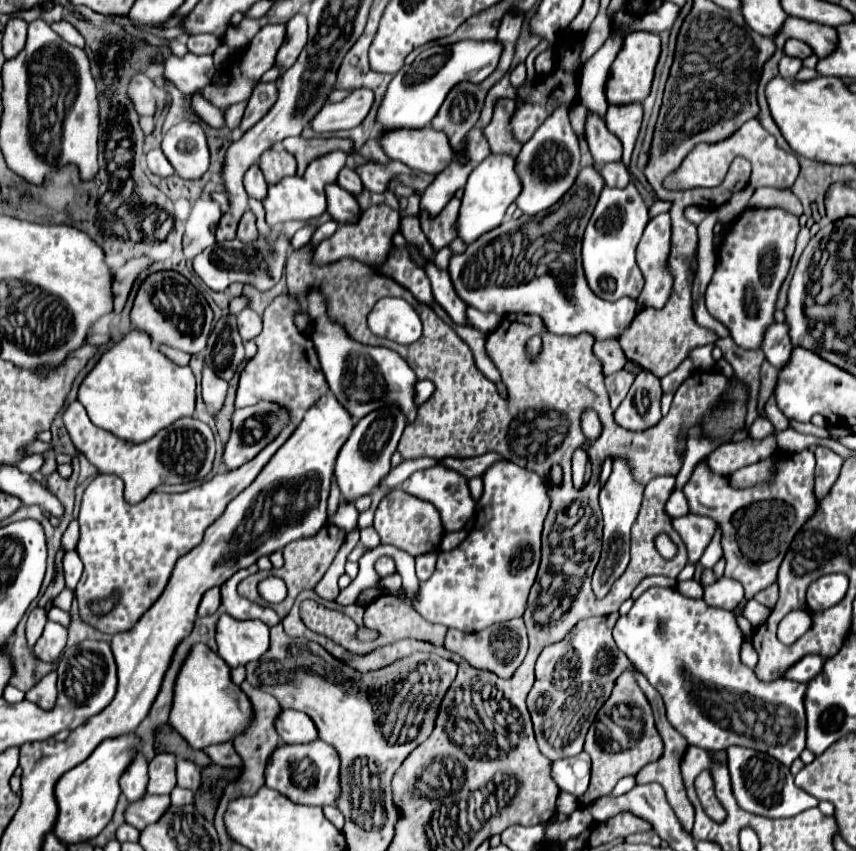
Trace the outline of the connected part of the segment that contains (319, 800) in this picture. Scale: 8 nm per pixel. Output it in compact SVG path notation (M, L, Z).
M320 739L296 745L280 743L266 763L264 779L266 787L280 791L294 803L318 807L334 805L334 799L338 799L338 755L334 755L334 749Z

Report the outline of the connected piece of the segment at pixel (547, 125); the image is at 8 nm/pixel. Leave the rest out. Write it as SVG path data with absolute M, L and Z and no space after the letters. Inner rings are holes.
M556 107L550 119L546 119L538 127L538 131L524 143L520 155L516 157L516 171L524 187L522 195L516 199L516 205L526 215L536 215L548 209L572 187L580 171L580 149L578 149L578 137L570 125L566 107Z

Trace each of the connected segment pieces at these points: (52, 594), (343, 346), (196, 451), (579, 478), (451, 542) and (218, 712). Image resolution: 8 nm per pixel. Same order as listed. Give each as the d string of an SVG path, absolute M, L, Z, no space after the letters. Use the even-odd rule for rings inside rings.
M62 547L59 548L56 558L55 565L57 569L57 574L54 577L53 581L47 588L43 597L41 597L37 603L38 607L44 607L49 600L53 600L65 587L64 575L63 575L63 566L62 559L64 556L64 551Z
M314 289L308 293L310 295L306 295L306 299L308 299L308 315L312 321L312 341L316 345L322 369L338 403L342 403L342 407L350 415L354 415L354 419L368 415L370 411L386 403L400 403L408 415L408 423L412 423L416 419L416 407L412 401L414 399L412 387L416 383L414 371L396 351L390 351L386 347L364 345L352 339L340 323L334 323L330 319L326 297L322 295L322 291Z
M72 401L64 415L62 415L64 427L68 429L68 435L74 443L74 447L86 455L86 459L100 471L100 473L112 473L118 475L124 485L124 497L128 503L138 503L148 493L152 493L158 485L174 485L174 483L190 483L204 479L214 461L214 435L210 427L194 417L182 417L176 419L170 427L158 431L154 439L148 439L144 443L128 443L116 435L112 435L106 429L96 427L90 419L86 409Z
M578 449L572 457L572 477L574 477L574 487L582 487L584 485L584 471L586 471L586 481L590 479L590 463L588 463L588 469L586 469L586 463L588 463L588 455L584 449Z
M456 531L456 533L446 533L440 541L440 551L450 551L454 547L458 547L458 543L466 537L466 531Z
M204 643L192 645L174 683L174 699L170 709L170 725L188 741L190 747L202 749L214 743L232 741L236 733L246 729L252 719L252 707L246 695L230 679L230 667Z

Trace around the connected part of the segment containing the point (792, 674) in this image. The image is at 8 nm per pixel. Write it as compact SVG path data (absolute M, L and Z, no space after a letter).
M806 655L804 659L800 659L798 665L790 667L784 677L794 679L794 681L800 681L800 683L808 683L808 681L812 681L822 671L824 661L826 659L822 655Z

